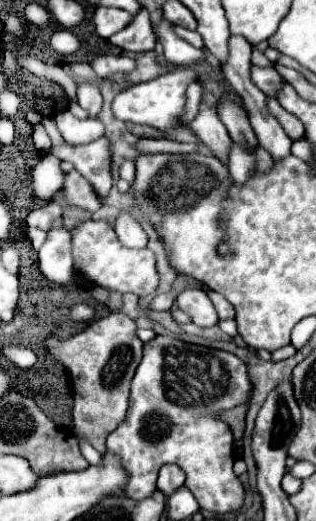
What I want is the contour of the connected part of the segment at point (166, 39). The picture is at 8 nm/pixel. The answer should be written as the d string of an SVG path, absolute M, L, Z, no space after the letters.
M164 18L158 26L158 36L160 42L164 46L164 58L172 64L180 64L180 66L196 66L200 62L206 60L206 52L204 50L196 50L194 46L190 46L186 40L182 40L180 36L176 36L170 30L172 24L168 24Z

